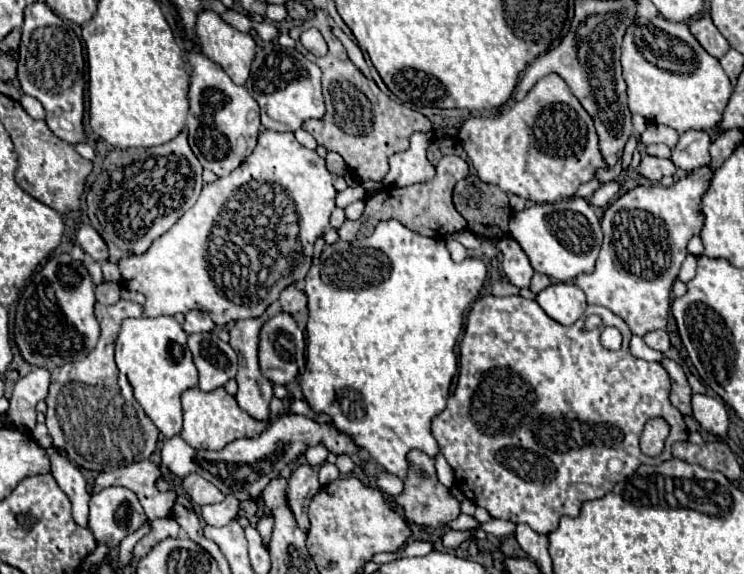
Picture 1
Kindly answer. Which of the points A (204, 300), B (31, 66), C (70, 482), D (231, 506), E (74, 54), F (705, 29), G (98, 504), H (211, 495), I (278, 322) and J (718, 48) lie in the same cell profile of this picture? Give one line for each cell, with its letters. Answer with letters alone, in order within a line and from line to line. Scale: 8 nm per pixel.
A
B E
C
D
F J
G
H
I

